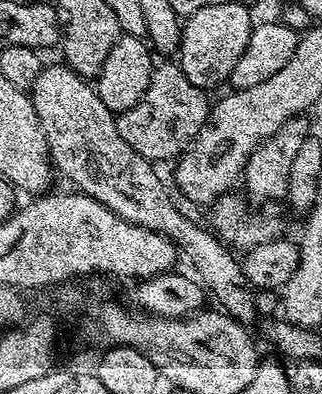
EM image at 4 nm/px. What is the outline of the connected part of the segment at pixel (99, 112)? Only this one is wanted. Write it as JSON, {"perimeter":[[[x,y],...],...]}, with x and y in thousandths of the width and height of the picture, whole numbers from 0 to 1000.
{"perimeter":[[[143,165],[124,195],[112,195],[90,244],[106,259],[112,297],[124,297],[124,327],[137,327],[137,348],[149,358],[165,431],[177,442],[183,434],[230,472],[220,477],[233,487],[311,510],[311,520],[348,530],[360,551],[410,571],[435,571],[534,607],[556,640],[590,655],[606,688],[599,695],[621,711],[649,756],[655,749],[680,769],[668,772],[693,799],[755,825],[776,825],[786,810],[804,807],[789,739],[758,703],[742,650],[661,584],[599,566],[540,518],[537,500],[516,487],[512,470],[478,437],[481,416],[435,398],[435,388],[422,388],[422,378],[373,348],[357,284],[311,256],[283,203],[258,201],[202,165]]]}

